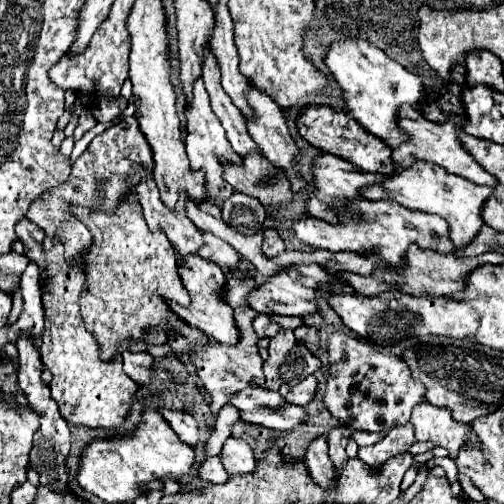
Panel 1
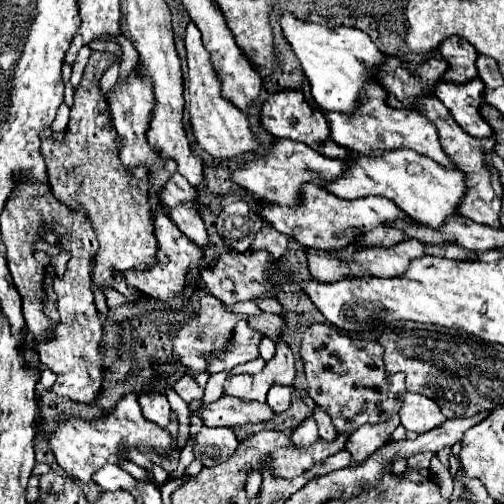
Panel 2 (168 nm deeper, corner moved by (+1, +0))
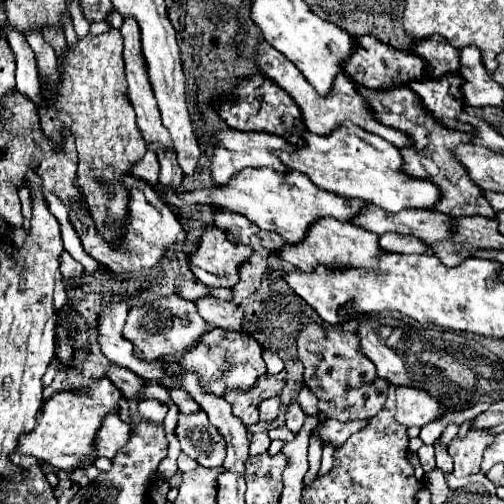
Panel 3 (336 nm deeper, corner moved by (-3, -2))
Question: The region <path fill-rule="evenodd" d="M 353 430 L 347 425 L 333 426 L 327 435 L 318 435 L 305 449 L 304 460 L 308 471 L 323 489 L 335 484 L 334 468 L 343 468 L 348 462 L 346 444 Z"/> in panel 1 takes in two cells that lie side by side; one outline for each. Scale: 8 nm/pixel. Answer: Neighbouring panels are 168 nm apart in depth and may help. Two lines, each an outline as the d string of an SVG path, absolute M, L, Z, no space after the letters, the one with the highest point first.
M339 424L339 426L333 426L330 432L325 435L328 442L329 457L334 464L334 468L343 468L348 462L346 456L346 444L351 436L353 430L347 428L347 425Z
M325 435L316 436L305 449L304 460L308 471L323 489L335 484L334 464L329 457L328 442Z

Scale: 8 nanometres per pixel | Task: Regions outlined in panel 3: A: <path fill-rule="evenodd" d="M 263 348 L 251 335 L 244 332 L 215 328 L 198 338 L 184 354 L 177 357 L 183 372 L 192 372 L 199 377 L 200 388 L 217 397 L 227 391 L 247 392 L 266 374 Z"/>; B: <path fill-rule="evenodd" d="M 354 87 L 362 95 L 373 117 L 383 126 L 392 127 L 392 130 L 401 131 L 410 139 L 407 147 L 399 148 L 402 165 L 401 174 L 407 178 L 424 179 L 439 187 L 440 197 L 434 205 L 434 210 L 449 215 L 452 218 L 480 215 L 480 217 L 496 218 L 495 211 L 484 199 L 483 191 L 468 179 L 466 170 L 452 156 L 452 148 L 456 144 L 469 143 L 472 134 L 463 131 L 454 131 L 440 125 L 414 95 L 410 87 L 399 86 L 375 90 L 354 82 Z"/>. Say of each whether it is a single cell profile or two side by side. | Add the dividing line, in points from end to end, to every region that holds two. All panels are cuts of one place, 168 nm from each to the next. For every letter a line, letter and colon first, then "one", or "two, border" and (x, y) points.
A: one
B: one

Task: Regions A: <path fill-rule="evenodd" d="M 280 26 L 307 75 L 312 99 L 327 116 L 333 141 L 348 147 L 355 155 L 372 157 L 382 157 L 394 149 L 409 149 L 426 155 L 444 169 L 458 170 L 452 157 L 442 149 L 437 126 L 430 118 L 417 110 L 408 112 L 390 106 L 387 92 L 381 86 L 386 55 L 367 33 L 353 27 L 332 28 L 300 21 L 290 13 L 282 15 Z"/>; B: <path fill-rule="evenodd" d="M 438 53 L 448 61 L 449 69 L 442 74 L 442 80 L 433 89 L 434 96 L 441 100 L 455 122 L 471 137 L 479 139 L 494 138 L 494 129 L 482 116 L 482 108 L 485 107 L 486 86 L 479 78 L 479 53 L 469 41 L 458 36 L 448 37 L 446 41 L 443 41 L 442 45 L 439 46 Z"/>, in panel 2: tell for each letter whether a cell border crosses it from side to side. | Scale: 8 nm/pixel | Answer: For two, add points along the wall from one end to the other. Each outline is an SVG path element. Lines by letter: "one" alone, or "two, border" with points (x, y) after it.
A: two, border (380, 84), (369, 83), (362, 90), (360, 106), (351, 115), (335, 111), (325, 112)
B: two, border (478, 78), (461, 83), (442, 80)

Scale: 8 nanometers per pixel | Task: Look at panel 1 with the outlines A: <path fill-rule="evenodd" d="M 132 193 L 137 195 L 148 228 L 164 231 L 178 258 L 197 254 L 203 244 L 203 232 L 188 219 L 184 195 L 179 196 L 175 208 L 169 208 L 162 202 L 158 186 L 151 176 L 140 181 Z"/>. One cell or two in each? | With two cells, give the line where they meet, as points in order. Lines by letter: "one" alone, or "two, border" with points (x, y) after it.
A: one

